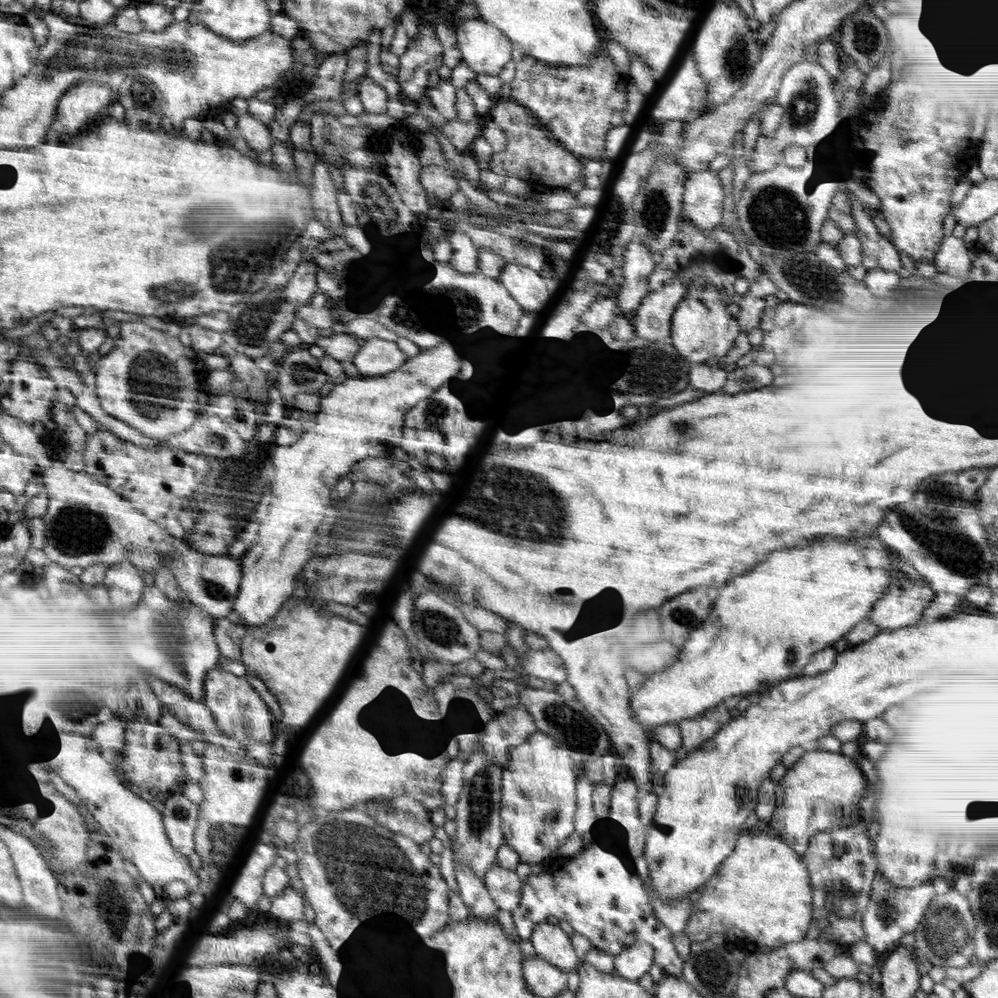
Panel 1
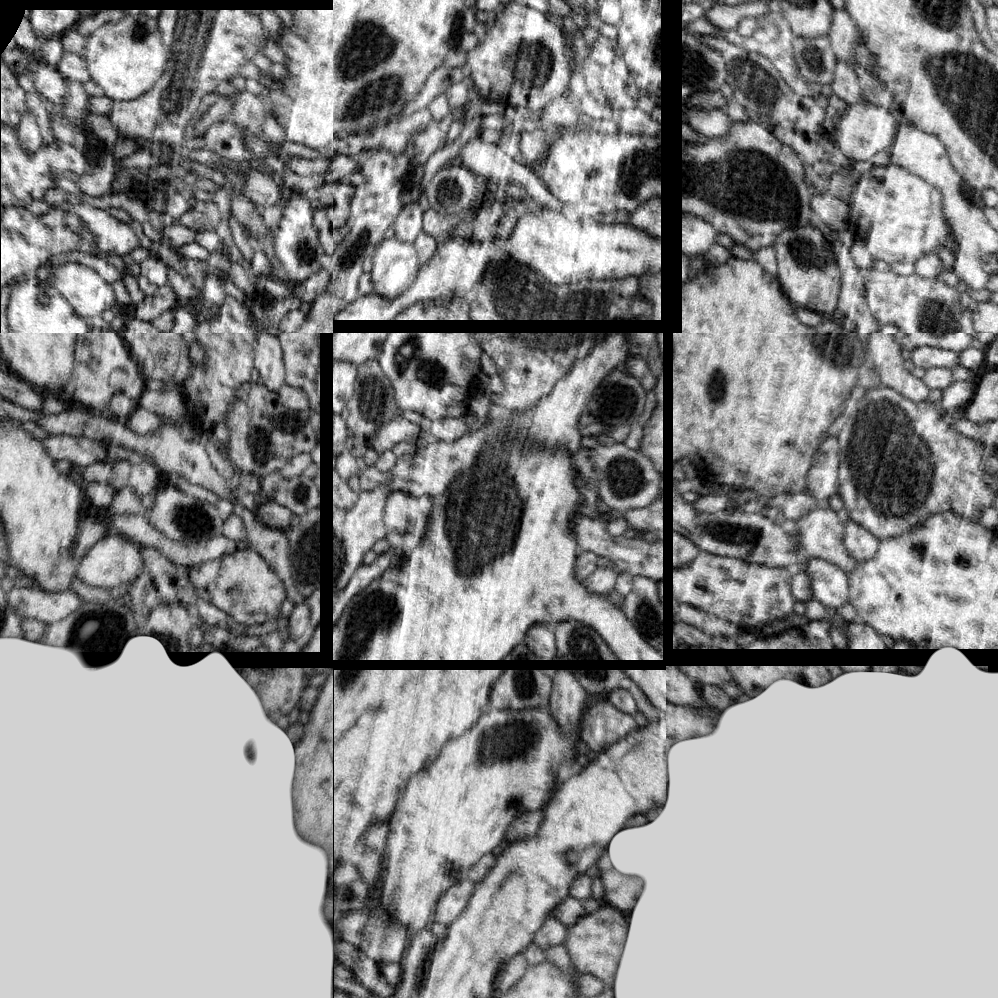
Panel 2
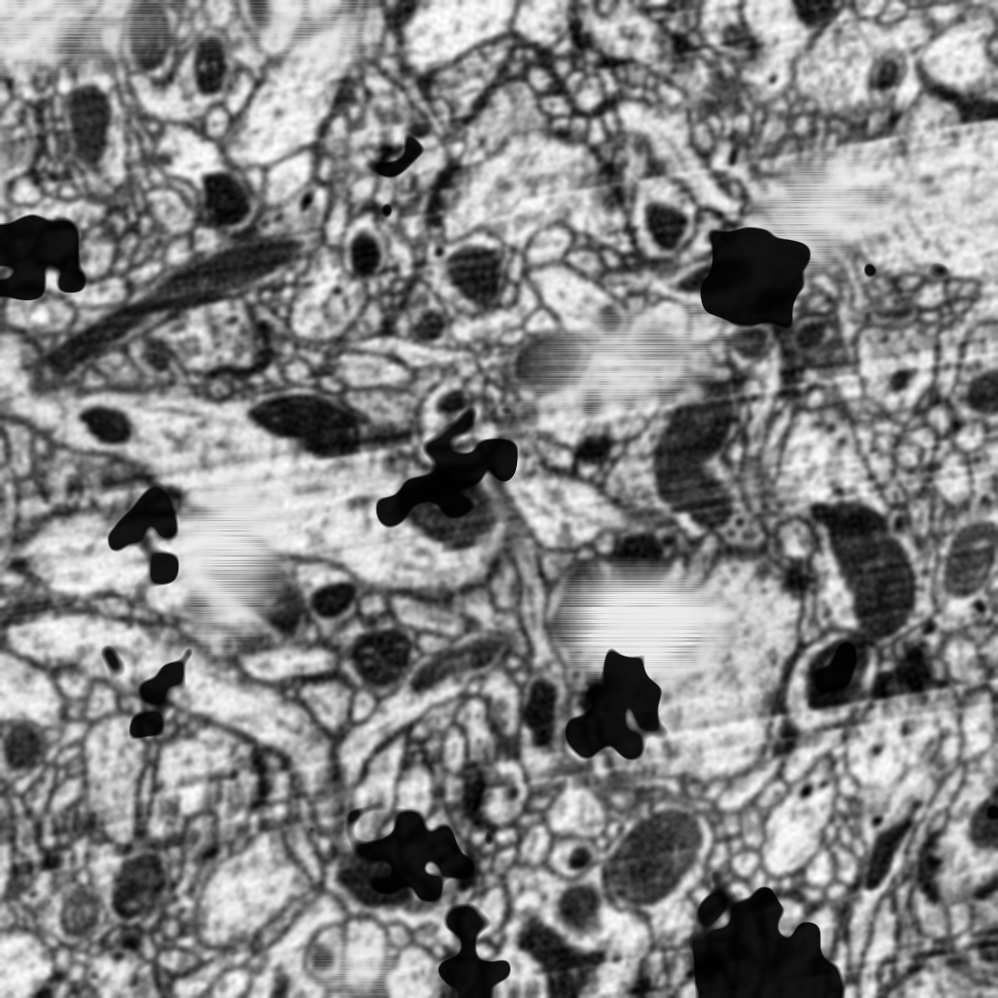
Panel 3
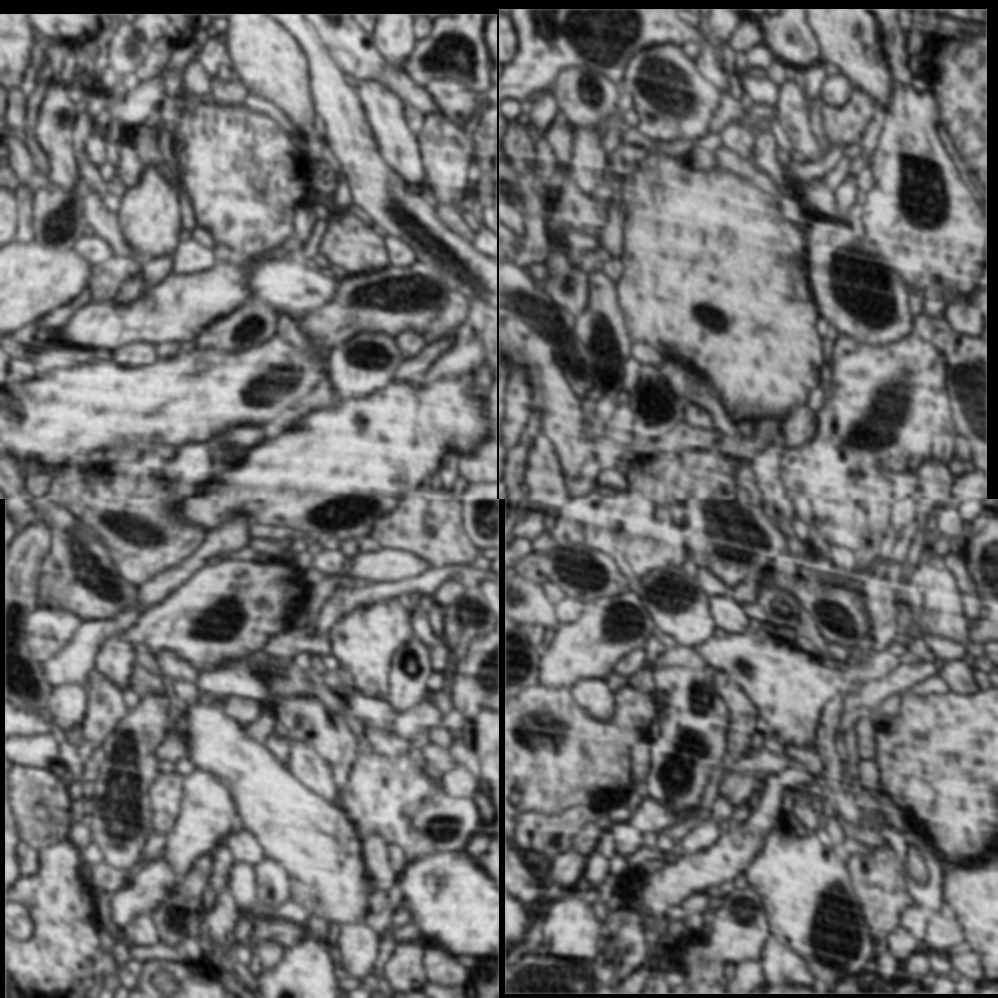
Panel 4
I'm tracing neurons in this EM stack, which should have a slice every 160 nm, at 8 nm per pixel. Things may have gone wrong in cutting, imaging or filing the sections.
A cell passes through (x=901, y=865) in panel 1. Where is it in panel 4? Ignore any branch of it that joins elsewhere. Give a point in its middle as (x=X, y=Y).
(x=149, y=214)

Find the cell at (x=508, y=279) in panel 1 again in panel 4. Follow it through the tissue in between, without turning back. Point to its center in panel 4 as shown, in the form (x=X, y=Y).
(x=597, y=700)

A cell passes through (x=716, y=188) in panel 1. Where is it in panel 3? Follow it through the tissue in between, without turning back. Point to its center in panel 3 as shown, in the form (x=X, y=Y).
(x=285, y=180)

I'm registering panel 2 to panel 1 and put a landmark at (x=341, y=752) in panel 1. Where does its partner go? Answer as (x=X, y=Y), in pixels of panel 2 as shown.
(x=796, y=406)

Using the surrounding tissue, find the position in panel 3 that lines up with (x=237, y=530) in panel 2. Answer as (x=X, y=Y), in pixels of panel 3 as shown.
(x=368, y=281)

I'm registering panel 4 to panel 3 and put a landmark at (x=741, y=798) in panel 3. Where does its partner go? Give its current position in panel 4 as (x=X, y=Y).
(x=759, y=154)

